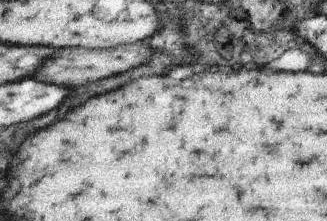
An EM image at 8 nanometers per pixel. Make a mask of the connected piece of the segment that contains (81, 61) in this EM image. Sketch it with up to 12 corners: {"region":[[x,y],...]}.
{"region":[[149,45],[53,48],[32,78],[77,87],[151,59]]}

